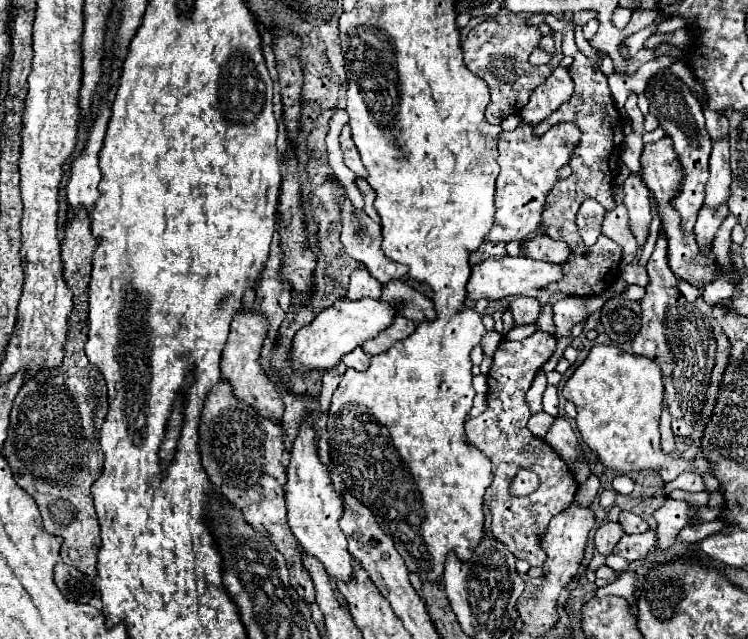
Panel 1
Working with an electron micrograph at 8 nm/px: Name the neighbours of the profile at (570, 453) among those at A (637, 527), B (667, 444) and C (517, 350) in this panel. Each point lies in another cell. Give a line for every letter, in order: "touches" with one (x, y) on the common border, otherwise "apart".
A: apart
B: apart
C: touches (557, 453)

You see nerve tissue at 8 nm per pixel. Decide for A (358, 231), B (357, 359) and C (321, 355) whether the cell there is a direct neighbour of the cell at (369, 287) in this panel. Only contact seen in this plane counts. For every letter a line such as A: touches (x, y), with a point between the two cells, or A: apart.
A: touches (373, 275)
B: apart
C: touches (362, 297)

